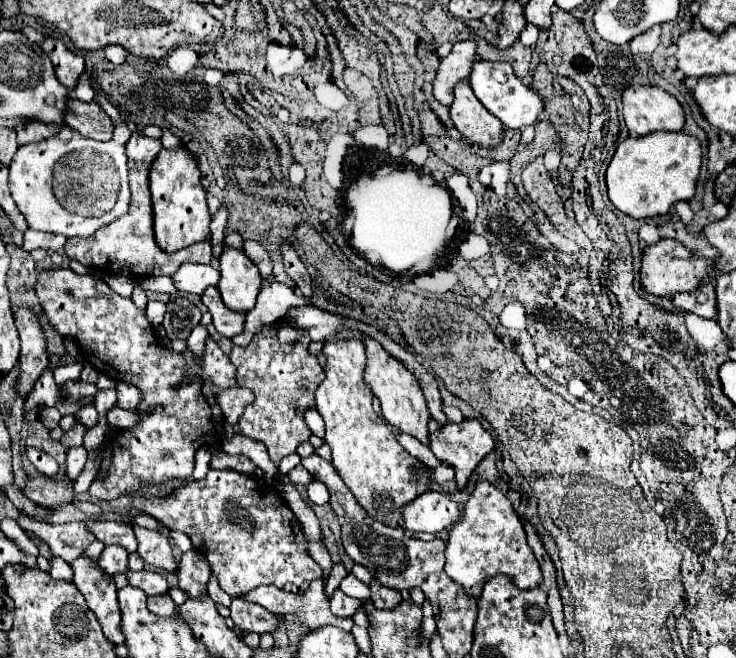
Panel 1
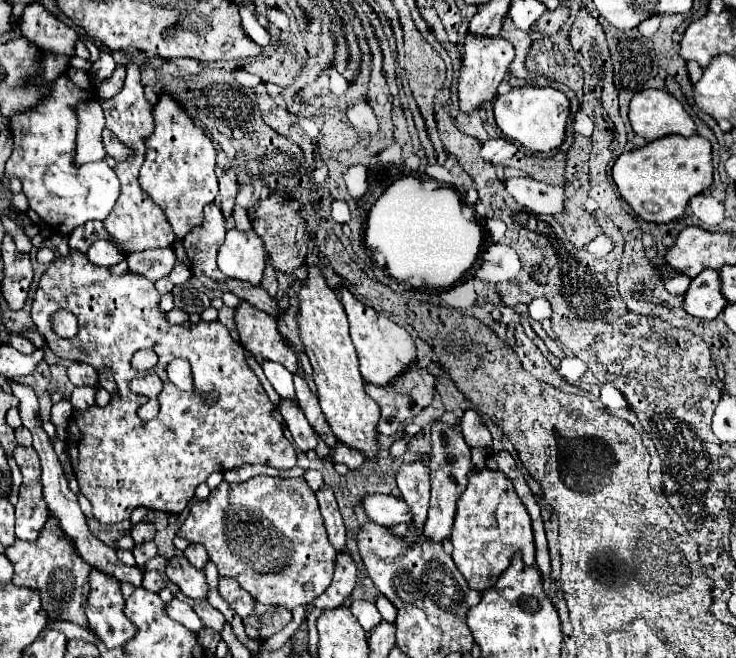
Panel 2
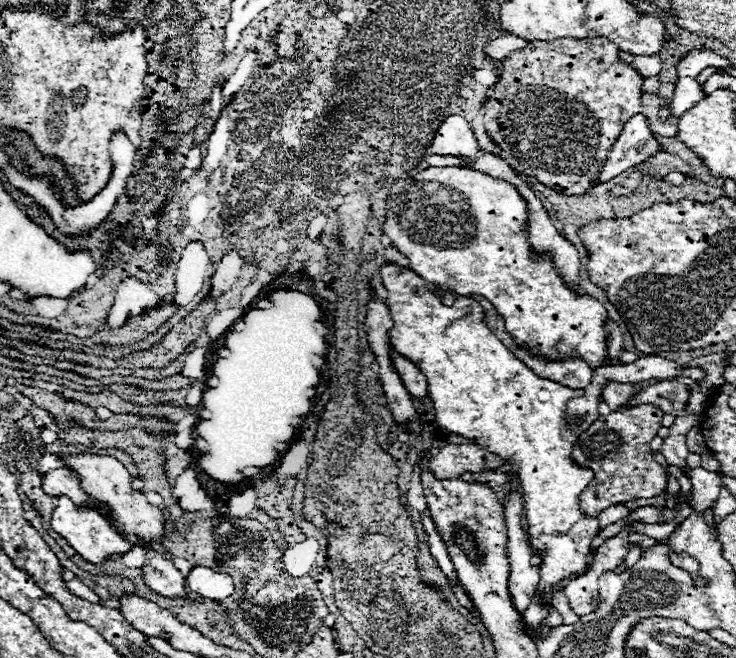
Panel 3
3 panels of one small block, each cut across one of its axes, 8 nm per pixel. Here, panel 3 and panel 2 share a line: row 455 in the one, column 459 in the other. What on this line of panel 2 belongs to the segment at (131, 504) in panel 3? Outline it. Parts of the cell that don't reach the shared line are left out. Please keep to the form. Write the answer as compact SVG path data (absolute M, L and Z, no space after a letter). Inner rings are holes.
M468 32L464 40L464 56L462 56L462 68L460 68L460 80L458 80L460 110L470 112L482 106L484 102L492 100L512 60L514 60L514 46L508 40L500 36L494 36L494 38L474 36Z

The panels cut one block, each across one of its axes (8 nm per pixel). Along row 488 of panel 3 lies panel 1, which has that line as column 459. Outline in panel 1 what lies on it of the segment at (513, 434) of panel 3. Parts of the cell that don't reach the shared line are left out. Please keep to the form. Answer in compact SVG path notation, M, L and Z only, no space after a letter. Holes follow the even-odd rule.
M488 480L476 482L476 488L474 488L470 500L466 502L464 518L460 522L456 522L450 530L450 538L446 544L444 570L452 580L462 584L466 588L466 592L470 592L470 596L476 596L476 598L480 598L484 584L498 574L506 574L522 590L524 588L538 588L542 584L542 572L540 572L540 566L538 566L538 562L526 542L526 532L524 532L524 524L522 524L520 516L514 512L510 500L496 486L492 486Z

